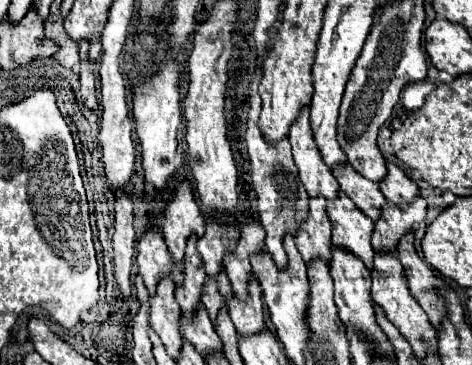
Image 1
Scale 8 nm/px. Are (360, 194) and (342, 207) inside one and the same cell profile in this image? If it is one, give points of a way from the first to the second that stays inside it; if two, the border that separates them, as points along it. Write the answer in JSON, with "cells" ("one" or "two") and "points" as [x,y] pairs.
{"cells":"two","points":[[340,191],[346,194],[355,203],[355,206],[375,223]]}

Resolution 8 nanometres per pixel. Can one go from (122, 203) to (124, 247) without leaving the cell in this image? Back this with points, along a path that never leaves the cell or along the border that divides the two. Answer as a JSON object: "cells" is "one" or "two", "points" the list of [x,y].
{"cells":"one","points":[[122,225]]}

